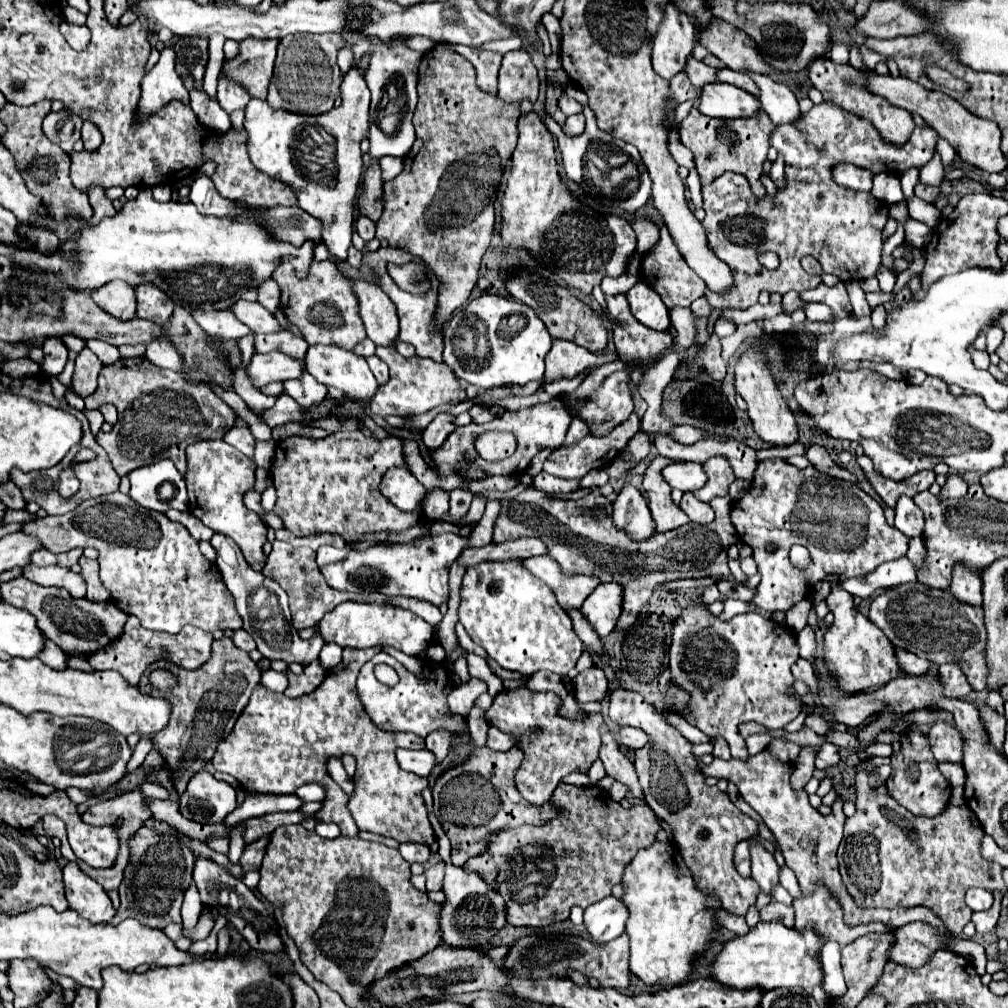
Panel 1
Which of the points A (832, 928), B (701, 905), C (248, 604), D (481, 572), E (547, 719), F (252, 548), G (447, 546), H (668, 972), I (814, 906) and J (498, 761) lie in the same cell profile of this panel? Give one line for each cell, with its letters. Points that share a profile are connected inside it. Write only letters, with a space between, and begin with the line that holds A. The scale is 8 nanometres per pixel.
A I
B H
C
D
E
F
G
J

